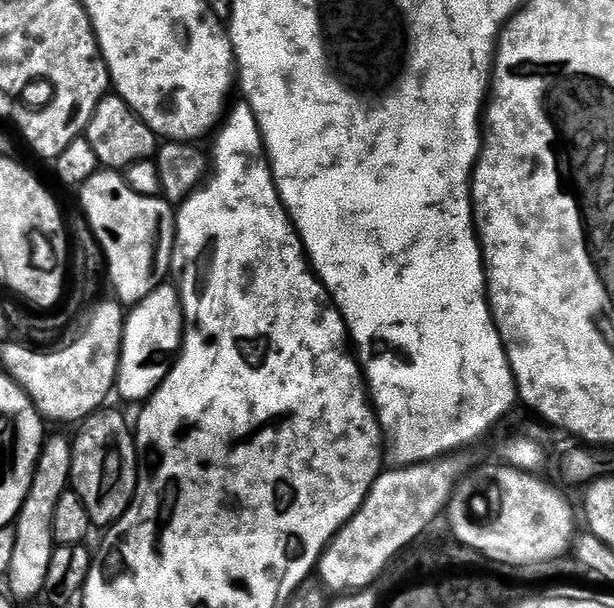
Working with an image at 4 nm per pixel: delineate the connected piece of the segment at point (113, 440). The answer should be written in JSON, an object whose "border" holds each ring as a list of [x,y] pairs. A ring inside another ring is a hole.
{"border":[[[109,409],[96,410],[87,419],[79,424],[76,439],[71,440],[72,445],[72,481],[71,490],[78,497],[82,497],[82,505],[86,505],[86,513],[90,521],[97,528],[107,529],[116,523],[126,513],[126,509],[136,496],[136,481],[140,478],[138,456],[136,453],[136,437],[127,419],[120,411]]]}

